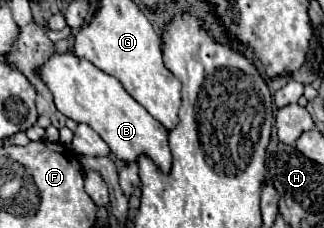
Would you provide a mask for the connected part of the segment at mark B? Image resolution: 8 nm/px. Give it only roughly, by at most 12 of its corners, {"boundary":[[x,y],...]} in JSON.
{"boundary":[[73,53],[41,67],[57,109],[117,159],[171,171],[167,129]]}

